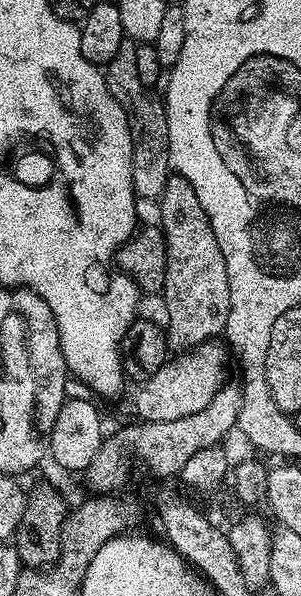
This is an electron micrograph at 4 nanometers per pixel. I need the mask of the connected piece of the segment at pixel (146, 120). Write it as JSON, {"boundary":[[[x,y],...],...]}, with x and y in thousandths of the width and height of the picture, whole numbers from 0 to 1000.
{"boundary":[[[412,69],[402,82],[389,82],[389,96],[375,96],[375,102],[349,107],[349,131],[355,134],[355,148],[362,156],[375,156],[375,163],[389,169],[389,176],[402,176],[402,183],[415,183],[422,201],[429,203],[429,216],[435,218],[435,235],[449,238],[442,243],[442,297],[449,299],[449,326],[465,336],[502,334],[525,336],[542,326],[555,302],[568,299],[575,289],[568,285],[568,265],[561,263],[561,223],[555,221],[555,181],[545,168],[528,166],[512,158],[505,148],[488,146],[468,129],[455,129],[455,89],[449,87],[452,74],[432,69]]]}

